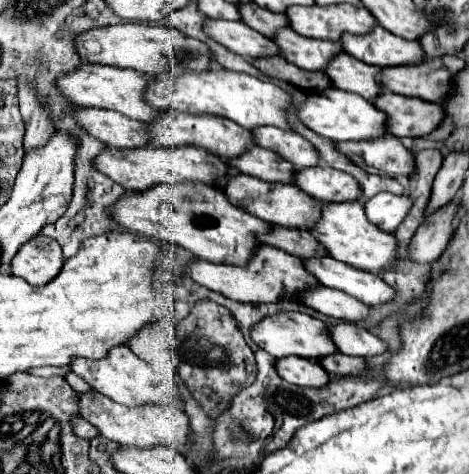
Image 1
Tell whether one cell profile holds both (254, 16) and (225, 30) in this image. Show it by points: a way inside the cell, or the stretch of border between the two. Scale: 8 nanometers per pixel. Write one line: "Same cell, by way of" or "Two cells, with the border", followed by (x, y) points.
Two cells, with the border (241, 20), (245, 24), (248, 24), (252, 29), (254, 29), (254, 31), (257, 31), (258, 33), (265, 35), (266, 37), (273, 38)

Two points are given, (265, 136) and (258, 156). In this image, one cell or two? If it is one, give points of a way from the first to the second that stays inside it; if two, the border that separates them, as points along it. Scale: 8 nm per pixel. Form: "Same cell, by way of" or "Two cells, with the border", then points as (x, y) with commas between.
Two cells, with the border (255, 144), (278, 153), (280, 157), (292, 163), (296, 169)

